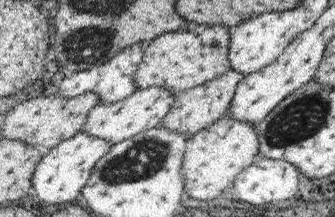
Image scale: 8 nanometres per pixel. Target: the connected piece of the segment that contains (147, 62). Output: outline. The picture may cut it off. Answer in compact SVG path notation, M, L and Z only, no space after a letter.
M201 25L193 31L163 33L145 44L142 61L135 71L137 90L163 88L171 94L194 89L199 85L218 79L230 71L227 52L230 42L228 27Z

